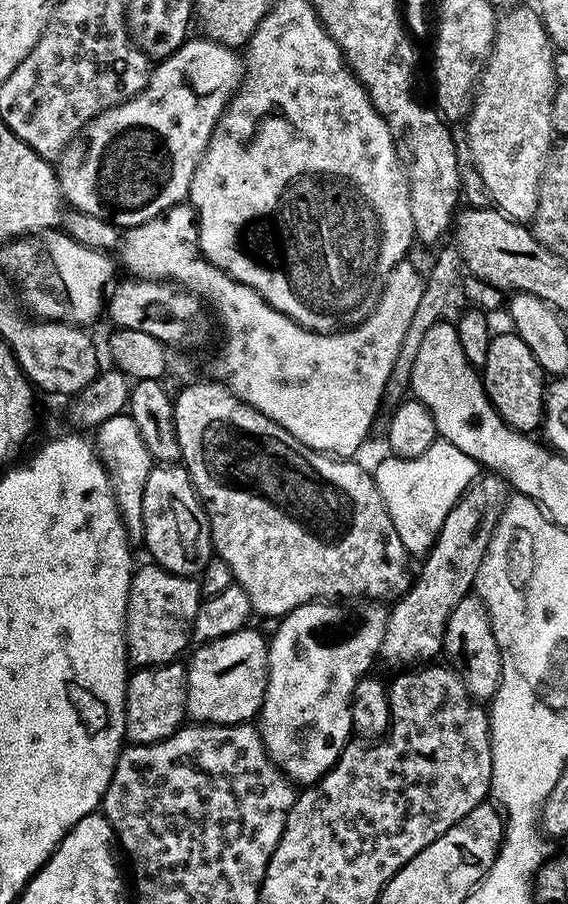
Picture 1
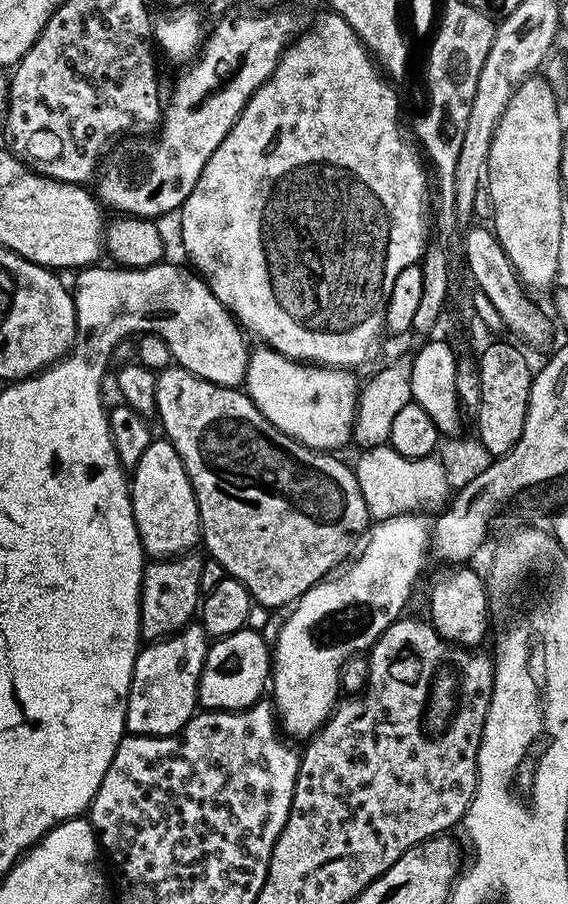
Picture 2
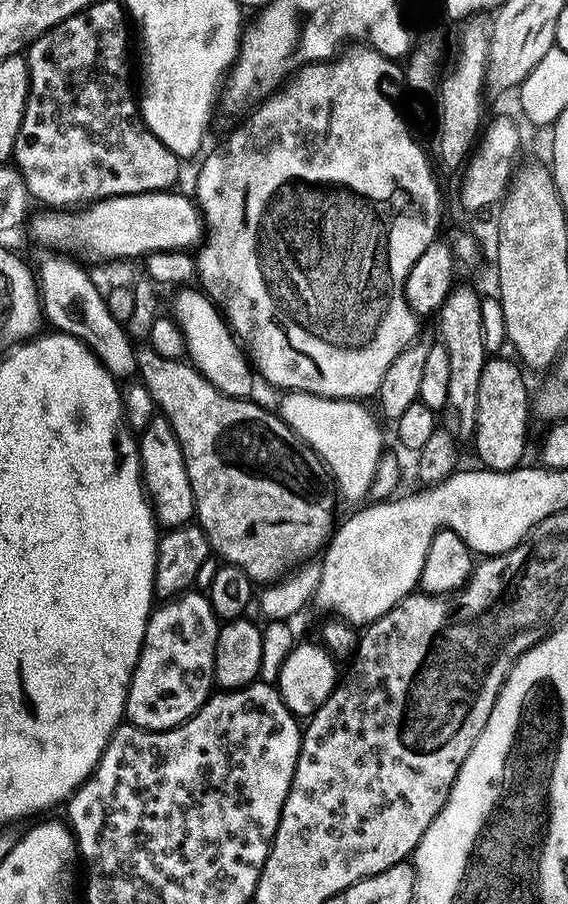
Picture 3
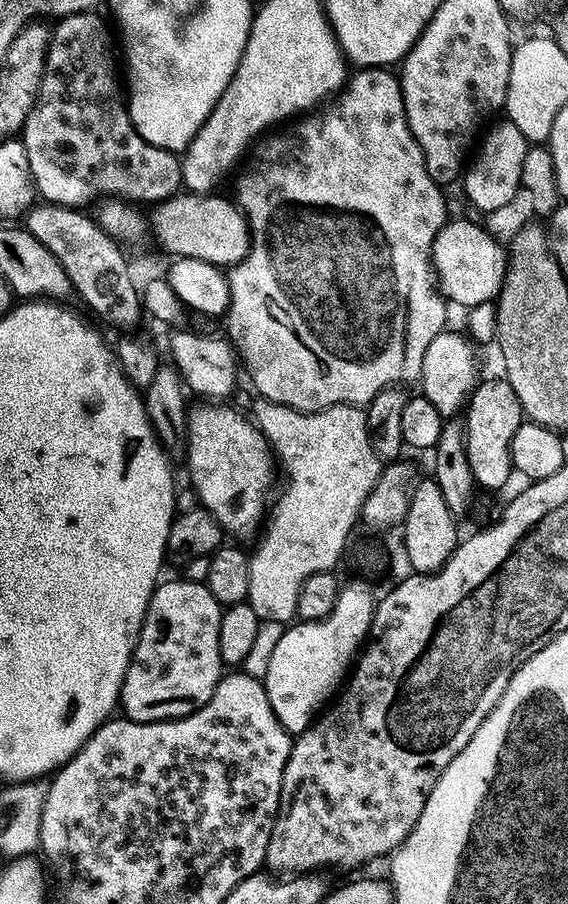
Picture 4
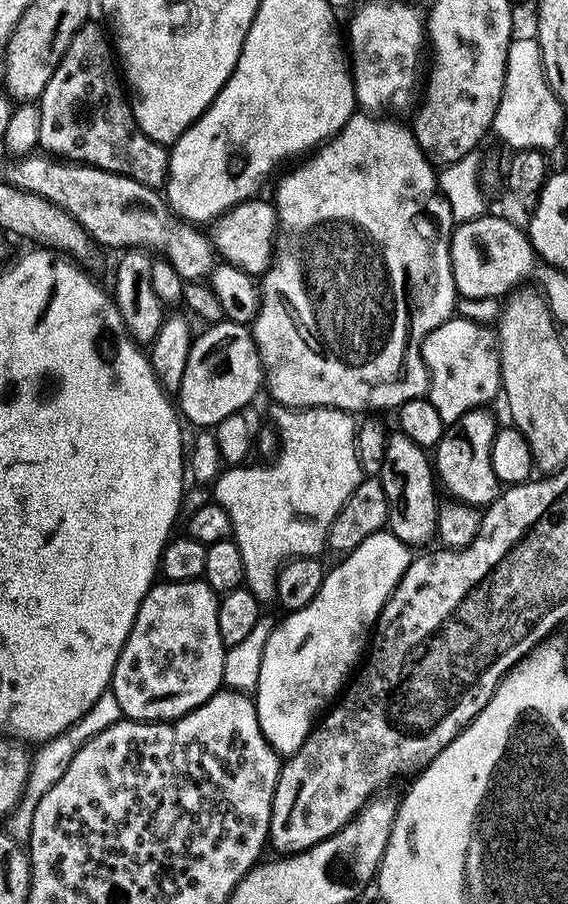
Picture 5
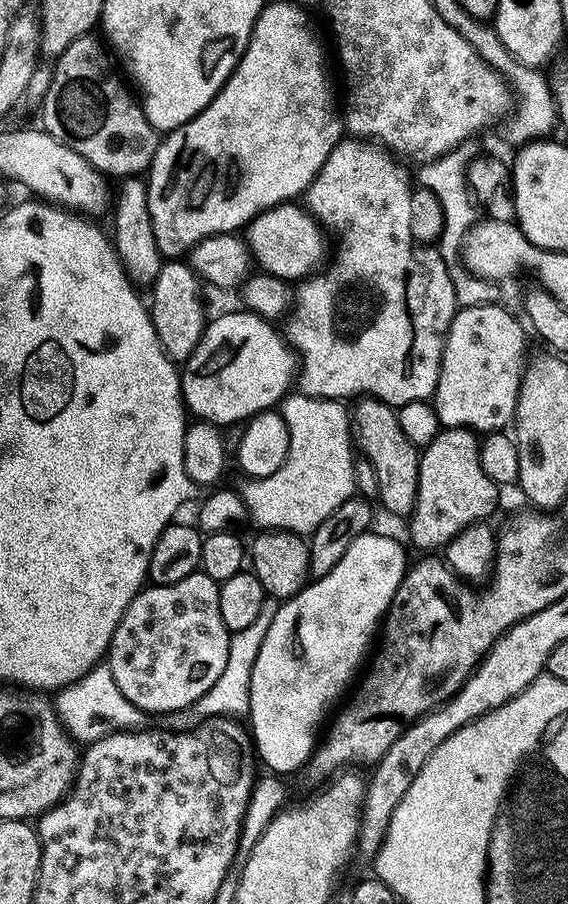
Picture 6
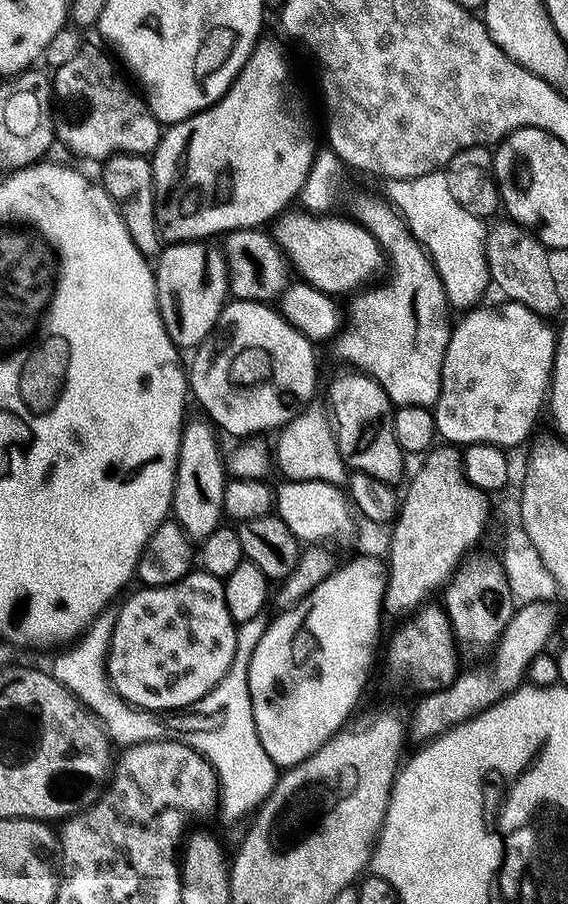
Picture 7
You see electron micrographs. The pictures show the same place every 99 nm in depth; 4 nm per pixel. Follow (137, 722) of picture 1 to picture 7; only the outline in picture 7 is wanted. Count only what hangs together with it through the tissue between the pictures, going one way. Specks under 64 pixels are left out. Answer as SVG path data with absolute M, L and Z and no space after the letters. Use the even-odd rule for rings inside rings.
M193 570L170 586L139 591L120 604L107 656L108 681L125 702L137 708L164 713L189 707L224 677L234 658L237 623L226 606L224 582L209 572Z

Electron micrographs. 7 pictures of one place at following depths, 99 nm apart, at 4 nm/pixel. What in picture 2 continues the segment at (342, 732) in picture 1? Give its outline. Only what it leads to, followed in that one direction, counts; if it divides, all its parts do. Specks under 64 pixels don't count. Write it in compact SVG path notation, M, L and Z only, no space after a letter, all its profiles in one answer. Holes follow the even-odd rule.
M401 514L377 519L363 537L364 549L357 556L355 553L331 576L319 580L310 590L306 590L306 594L302 594L287 613L285 623L279 625L280 634L276 644L274 640L270 693L283 731L289 737L311 738L328 721L341 695L339 684L344 664L351 656L367 653L373 642L392 623L401 619L403 612L400 611L407 606L412 596L412 587L424 568L424 559L430 556L430 524L420 516L423 515Z

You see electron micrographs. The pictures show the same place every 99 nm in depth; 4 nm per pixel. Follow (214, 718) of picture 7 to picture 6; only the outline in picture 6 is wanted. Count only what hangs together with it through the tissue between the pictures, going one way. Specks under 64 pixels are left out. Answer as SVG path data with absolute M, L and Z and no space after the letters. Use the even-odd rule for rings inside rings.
M265 595L258 617L250 621L250 626L243 630L231 633L228 637L228 653L226 654L226 666L222 669L222 675L218 682L202 694L192 706L183 708L182 711L167 713L163 724L171 731L189 731L194 728L198 718L240 718L245 715L250 706L250 678L254 670L254 662L258 658L258 650L262 650L262 642L266 642L266 634L270 631L270 622L274 614L280 608L281 603L272 596ZM106 664L93 667L80 680L55 693L54 707L60 723L70 737L80 744L89 744L120 731L139 731L147 727L149 715L132 702L118 689L113 672Z

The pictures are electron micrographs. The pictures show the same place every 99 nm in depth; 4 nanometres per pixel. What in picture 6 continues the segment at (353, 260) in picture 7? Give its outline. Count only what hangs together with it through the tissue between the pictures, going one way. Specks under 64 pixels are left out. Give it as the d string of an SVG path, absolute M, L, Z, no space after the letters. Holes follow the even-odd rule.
M299 203L276 204L265 212L259 212L246 225L246 243L253 261L260 264L265 273L287 282L299 282L315 273L325 263L324 255L329 255L330 244L324 241L325 229L321 228L307 207Z

